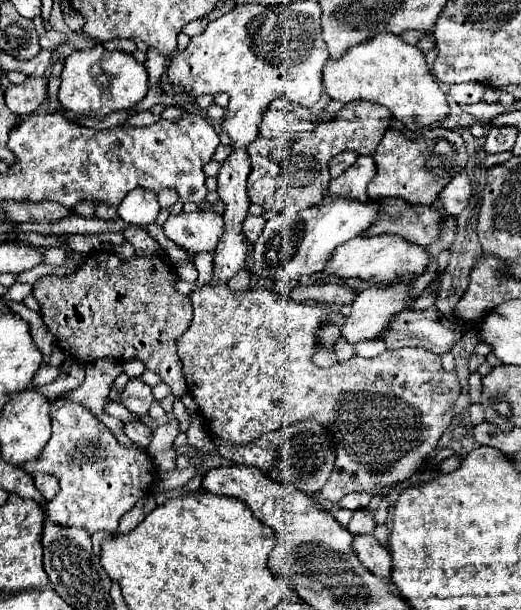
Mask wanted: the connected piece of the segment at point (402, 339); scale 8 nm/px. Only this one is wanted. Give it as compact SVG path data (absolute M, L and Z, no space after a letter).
M437 307L425 311L405 309L393 317L389 329L385 331L387 349L401 347L421 347L443 355L463 337L461 329L443 317Z

